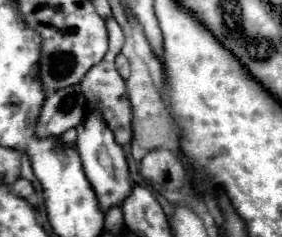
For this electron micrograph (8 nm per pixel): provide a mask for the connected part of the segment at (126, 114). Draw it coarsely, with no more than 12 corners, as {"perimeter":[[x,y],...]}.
{"perimeter":[[107,20],[109,50],[85,74],[89,110],[125,146],[133,140],[125,82],[115,68],[123,32]]}

